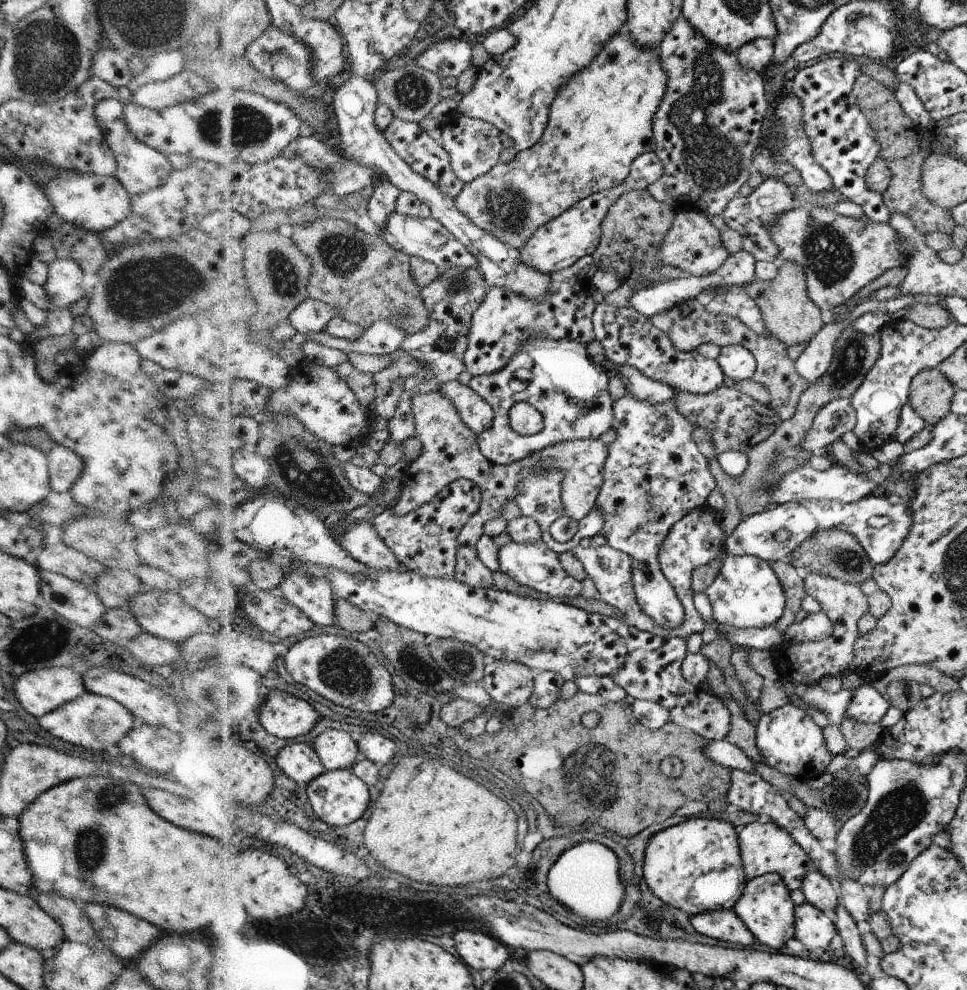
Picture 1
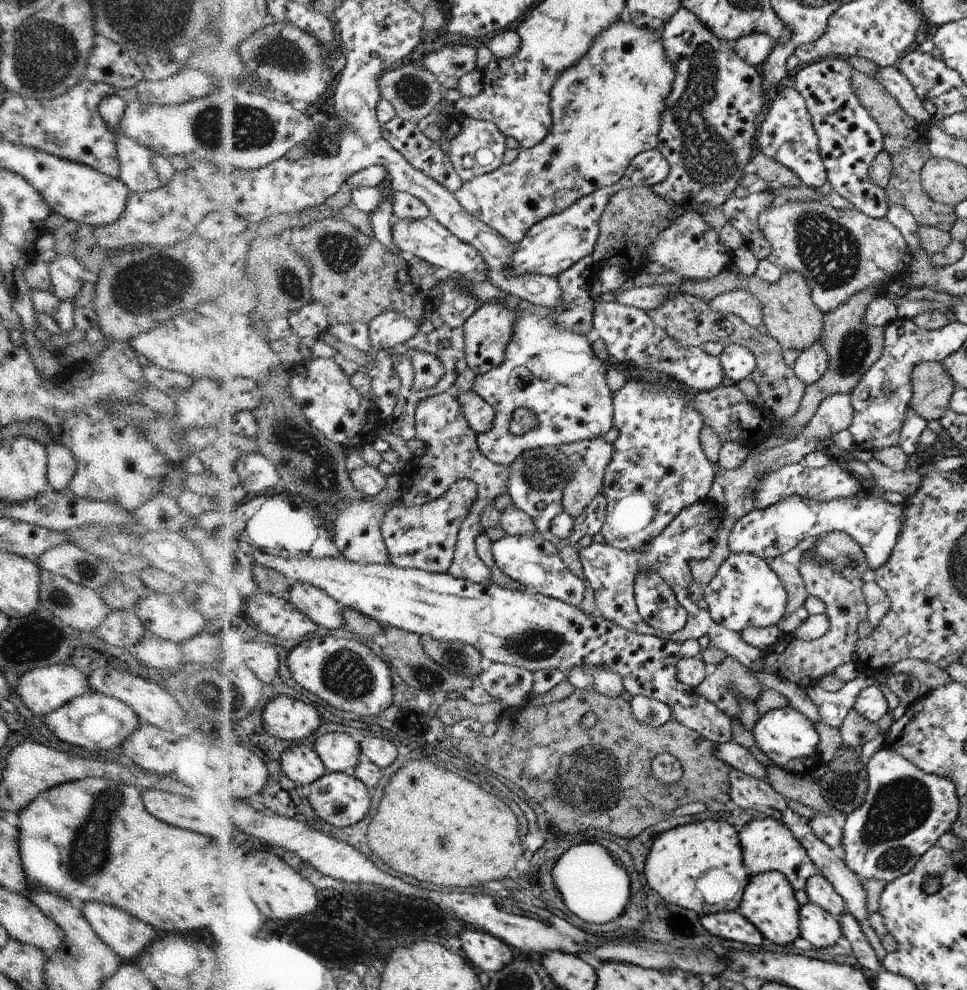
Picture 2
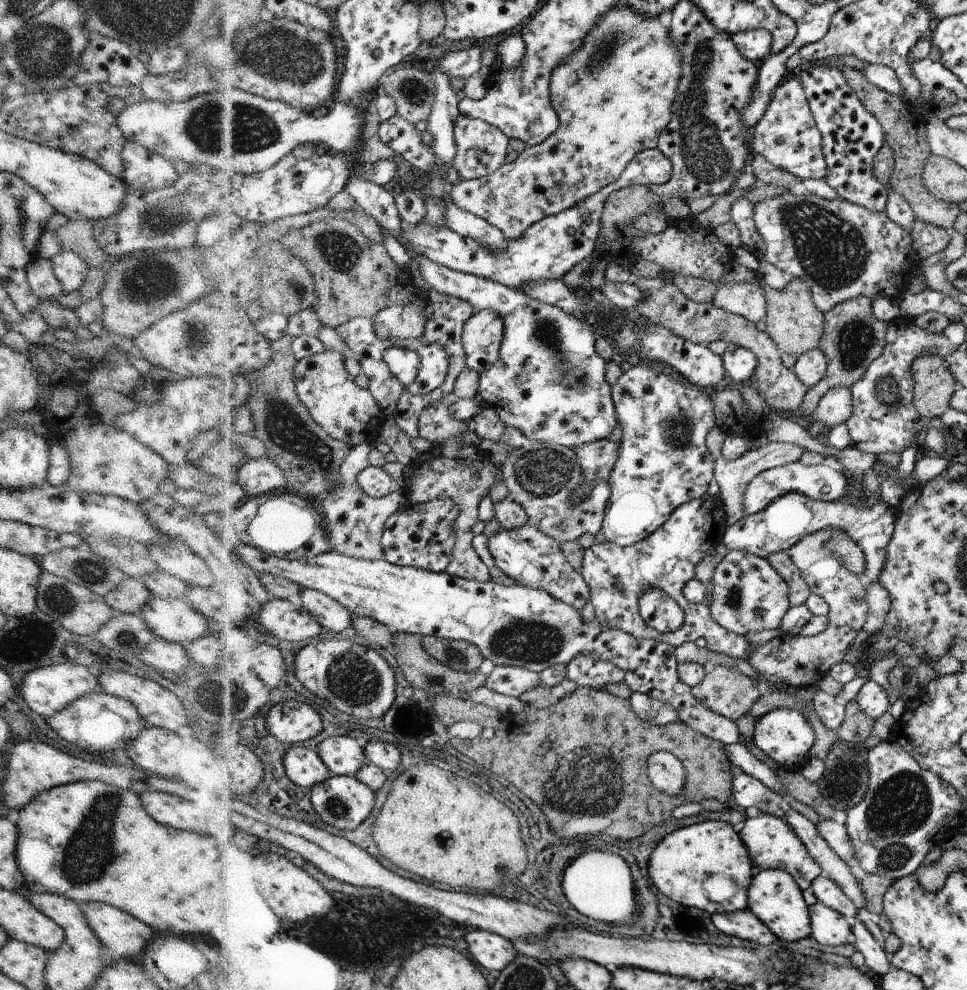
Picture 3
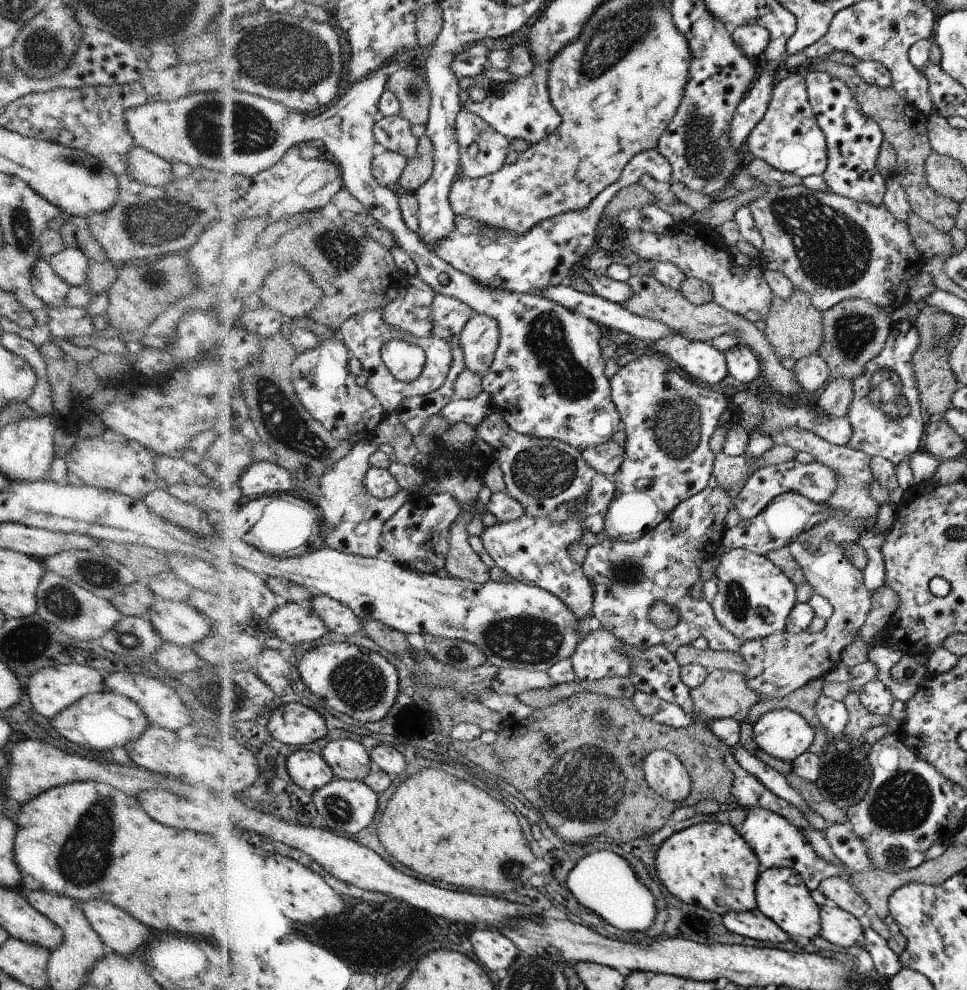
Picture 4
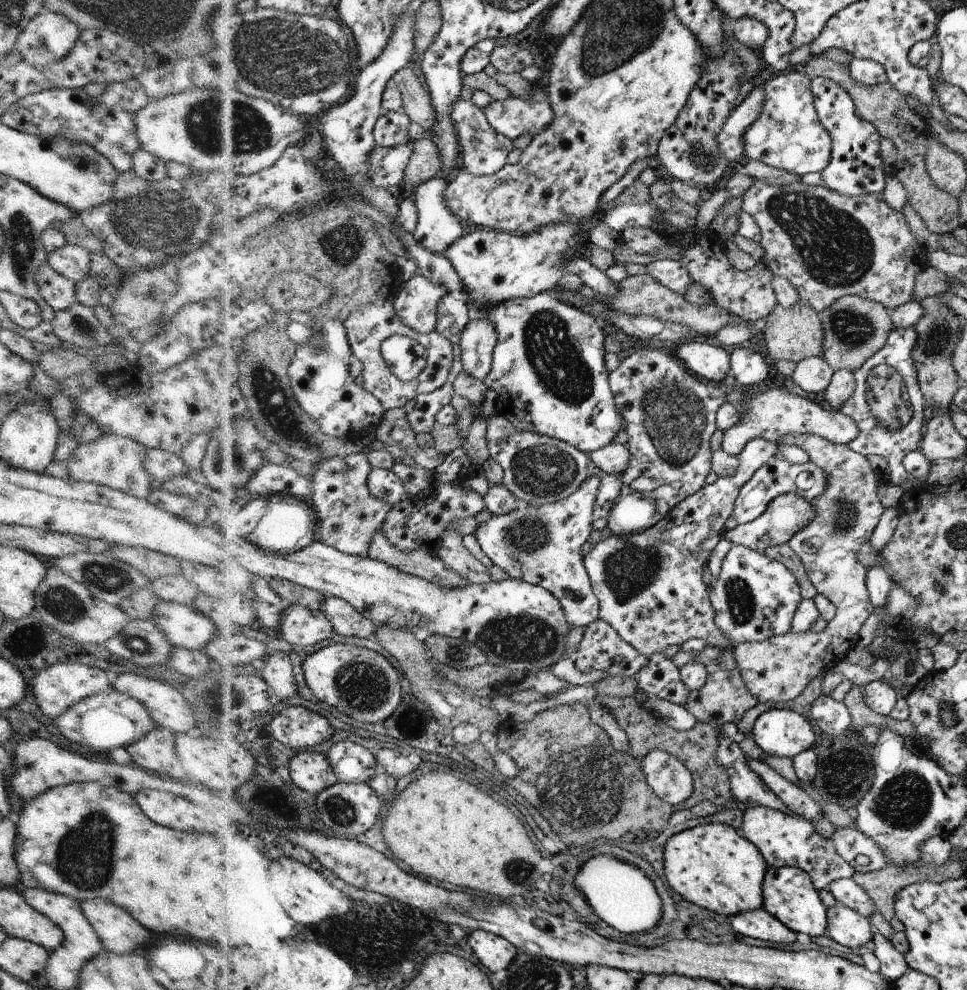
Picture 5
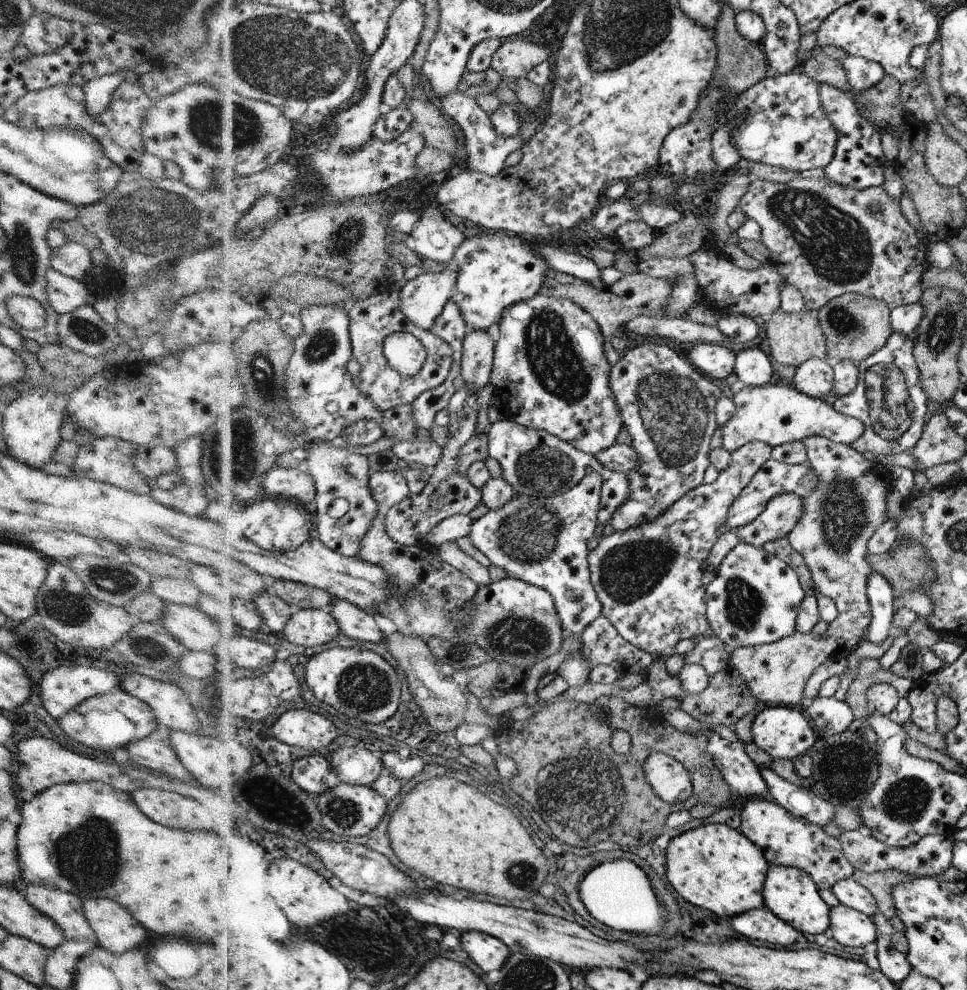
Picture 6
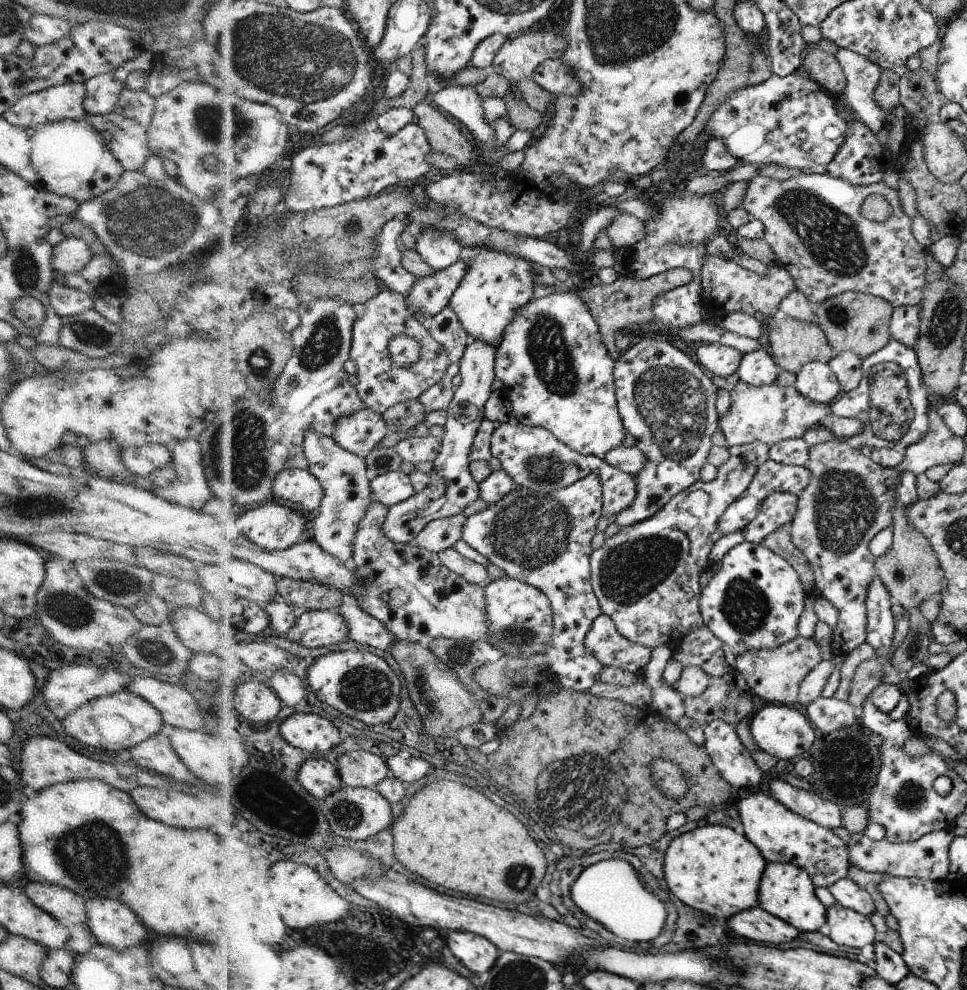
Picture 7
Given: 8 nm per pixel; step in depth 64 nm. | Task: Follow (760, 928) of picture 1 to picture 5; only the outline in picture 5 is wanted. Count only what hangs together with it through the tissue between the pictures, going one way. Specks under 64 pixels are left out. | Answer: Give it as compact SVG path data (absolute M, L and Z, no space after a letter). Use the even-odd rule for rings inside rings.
M769 867L764 880L764 910L774 915L774 918L785 923L790 930L798 935L807 934L816 938L825 934L829 926L828 908L822 904L813 879L804 870L794 867Z

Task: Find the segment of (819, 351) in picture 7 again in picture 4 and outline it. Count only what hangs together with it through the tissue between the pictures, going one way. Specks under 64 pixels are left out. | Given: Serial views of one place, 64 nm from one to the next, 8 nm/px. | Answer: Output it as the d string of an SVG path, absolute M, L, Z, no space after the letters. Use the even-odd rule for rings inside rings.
M794 290L790 298L774 295L773 304L766 317L764 333L780 358L788 356L800 360L810 354L818 353L821 345L824 344L824 315L802 290Z

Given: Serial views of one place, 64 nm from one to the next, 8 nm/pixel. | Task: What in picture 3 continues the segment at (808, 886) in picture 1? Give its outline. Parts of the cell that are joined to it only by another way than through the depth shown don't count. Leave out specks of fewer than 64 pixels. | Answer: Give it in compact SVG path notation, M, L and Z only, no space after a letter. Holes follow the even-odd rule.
M822 874L814 880L811 889L818 903L837 910L838 914L845 915L848 920L854 920L858 916L858 908L854 906L852 899L828 875Z

